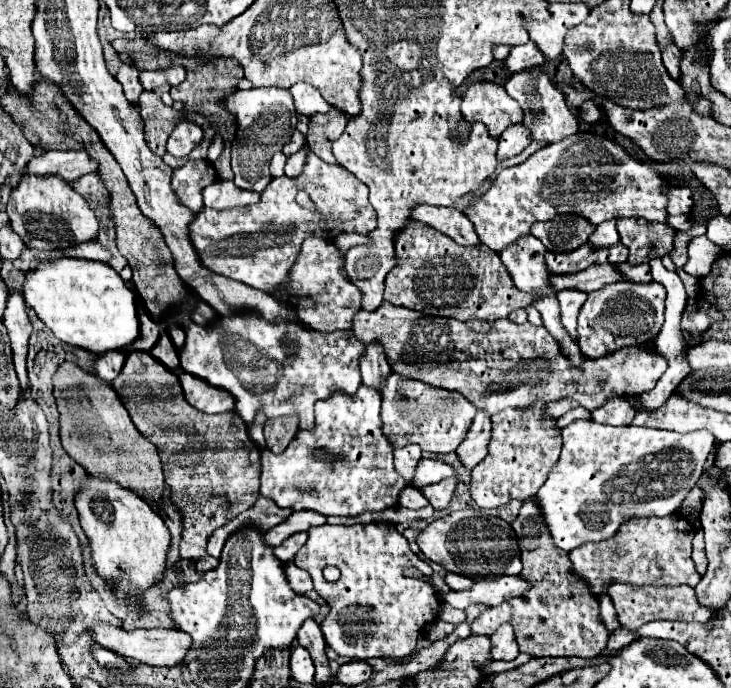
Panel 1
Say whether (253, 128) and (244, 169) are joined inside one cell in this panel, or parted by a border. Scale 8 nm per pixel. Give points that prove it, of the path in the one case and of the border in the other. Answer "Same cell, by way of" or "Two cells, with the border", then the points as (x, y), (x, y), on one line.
Same cell, by way of (250, 149)

